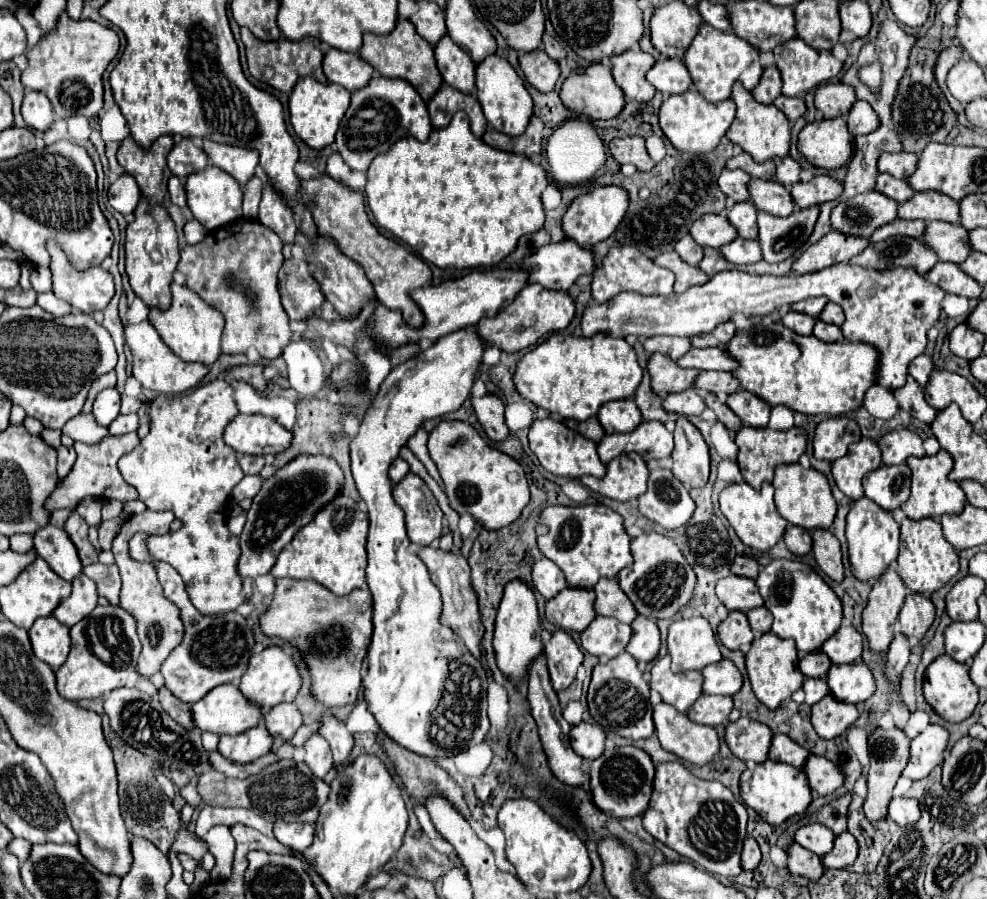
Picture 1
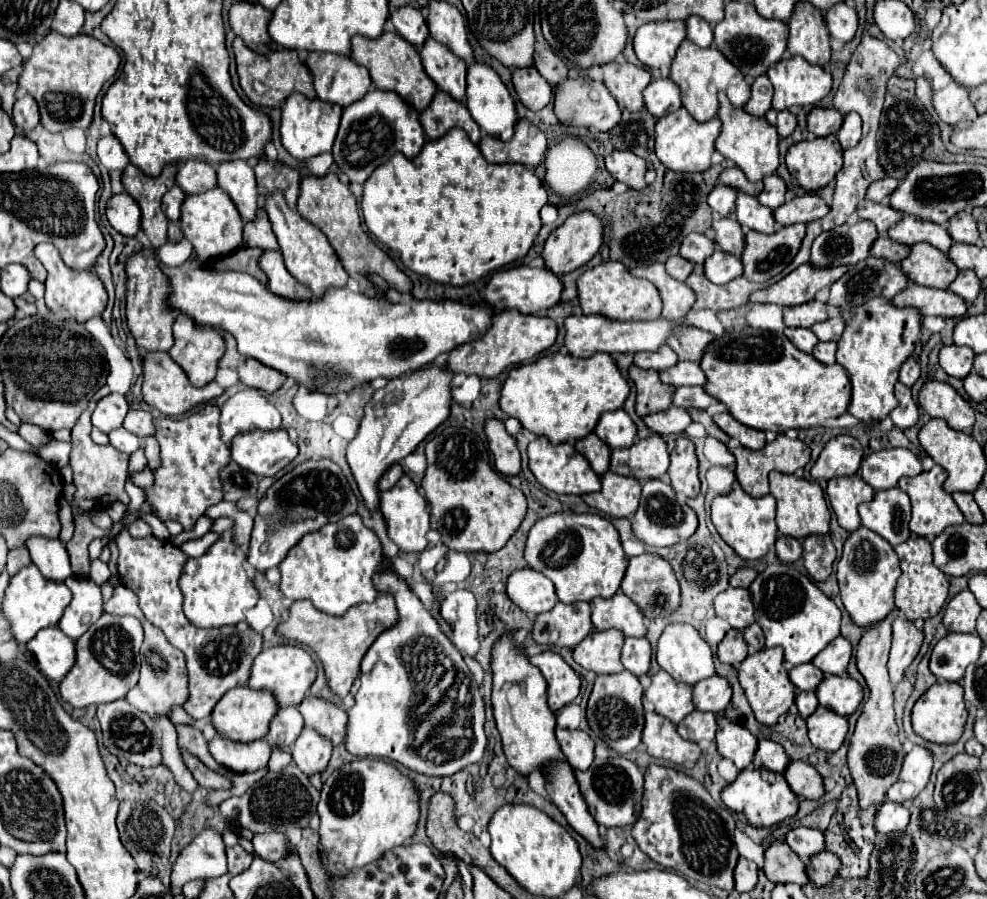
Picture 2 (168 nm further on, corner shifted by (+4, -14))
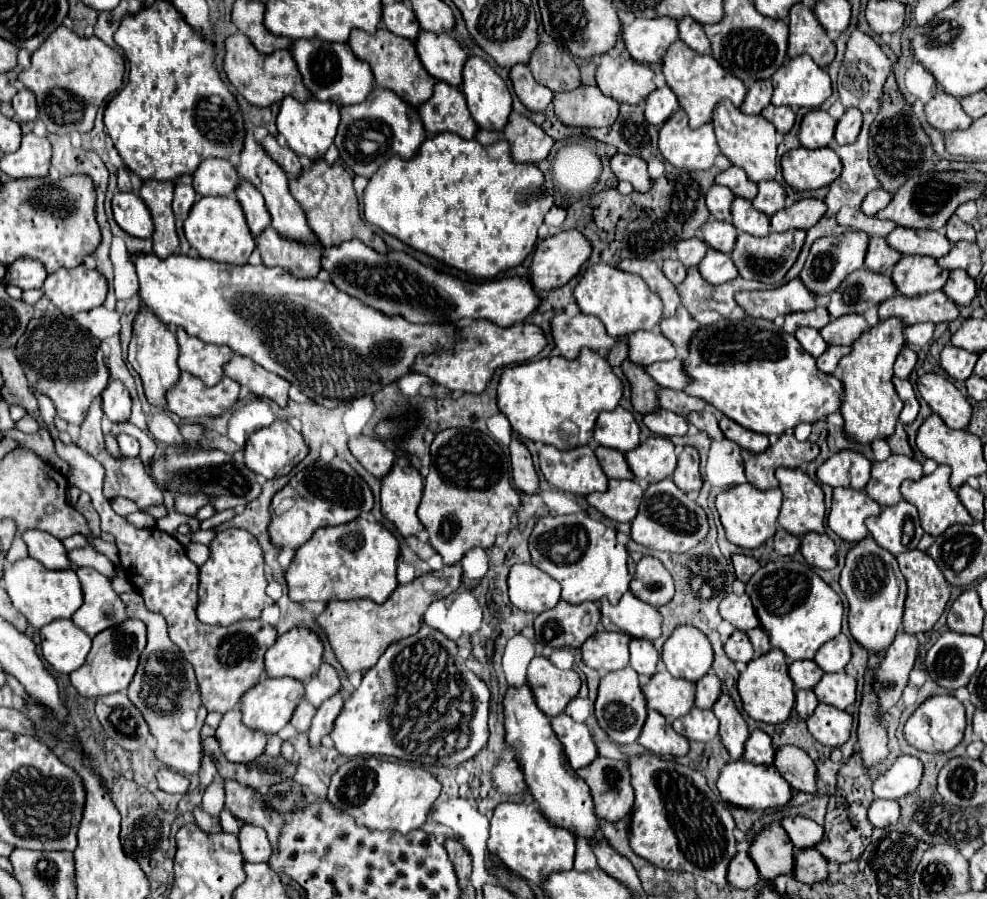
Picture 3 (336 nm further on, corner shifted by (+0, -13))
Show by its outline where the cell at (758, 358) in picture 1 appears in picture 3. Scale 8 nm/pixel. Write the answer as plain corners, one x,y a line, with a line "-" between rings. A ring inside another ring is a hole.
722,319
718,323
700,327
696,335
692,335
692,341
688,345
688,357
682,365
684,373
688,373
690,377
690,383
684,389
684,393
704,399
720,413
724,413
726,417
754,433
782,435
788,429
794,429
800,421
814,423
840,409
842,383
834,375
818,371
816,359
802,349
794,335
784,333
784,329
776,327
772,321
766,319

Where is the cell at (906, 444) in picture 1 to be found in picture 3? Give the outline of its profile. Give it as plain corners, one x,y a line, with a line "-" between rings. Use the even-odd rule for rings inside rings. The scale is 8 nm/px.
890,455
888,459
872,465
872,477
866,485
866,493
878,501
880,507
896,505
900,495
900,485
904,479
918,481
922,477
922,465
906,455

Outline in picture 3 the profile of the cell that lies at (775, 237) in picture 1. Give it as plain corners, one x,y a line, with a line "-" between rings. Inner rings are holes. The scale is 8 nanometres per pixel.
790,229
784,233
770,233
766,237
752,237
748,233
738,233
734,251
732,251
732,261
738,267
740,277
744,279
754,279
754,281
762,281
762,283
780,283
784,279
784,275
788,273
788,269
794,265
802,245
804,245
806,233
800,229

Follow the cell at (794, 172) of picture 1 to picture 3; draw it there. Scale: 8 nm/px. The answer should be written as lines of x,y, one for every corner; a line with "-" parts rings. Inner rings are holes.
762,181
762,183
758,183
758,189
760,191
758,191
756,199
752,199
752,205
758,211
762,211
768,217
772,217
776,211
784,209
786,195
784,195
784,189
782,189
780,183
776,183
776,181

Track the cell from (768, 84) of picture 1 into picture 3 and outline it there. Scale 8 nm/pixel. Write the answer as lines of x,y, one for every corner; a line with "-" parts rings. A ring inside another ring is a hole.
768,79
766,81
756,81
748,89
740,111
748,113
748,115
756,115
756,113
760,113
760,109
770,105
770,97
772,97
772,83

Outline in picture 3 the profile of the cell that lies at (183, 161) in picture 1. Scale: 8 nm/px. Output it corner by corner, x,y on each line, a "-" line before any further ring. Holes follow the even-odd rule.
206,159
194,173
198,195
230,195
240,185
236,169
226,159

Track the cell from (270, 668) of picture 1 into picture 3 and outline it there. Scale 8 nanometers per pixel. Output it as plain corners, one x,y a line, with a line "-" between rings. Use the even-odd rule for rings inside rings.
300,625
276,639
266,653
268,677
294,677
306,681
316,673
322,663
322,641
320,637

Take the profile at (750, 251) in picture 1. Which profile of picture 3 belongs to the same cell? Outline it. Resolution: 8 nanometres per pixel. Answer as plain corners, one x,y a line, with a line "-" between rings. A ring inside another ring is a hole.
708,249
706,257
698,265
698,271
712,285
722,285
738,275
738,269
732,263
730,255
716,253
716,249

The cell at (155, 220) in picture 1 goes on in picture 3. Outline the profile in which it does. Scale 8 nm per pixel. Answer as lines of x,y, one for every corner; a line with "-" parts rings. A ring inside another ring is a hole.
140,311
134,321
134,335
128,349
128,363
140,375
144,385
144,395
150,405
156,405
160,409
166,407
168,387
176,385
176,381
180,379
180,369
176,359
178,359
176,335
168,331
168,327
156,315
152,315
150,311

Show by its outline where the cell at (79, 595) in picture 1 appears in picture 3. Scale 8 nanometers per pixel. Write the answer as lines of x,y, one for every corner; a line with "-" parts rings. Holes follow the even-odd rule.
78,569
76,571
84,591
84,605
74,613
72,621
84,629
90,637
96,637
100,631
124,623
126,609
122,599
114,593
112,581
98,573
96,569

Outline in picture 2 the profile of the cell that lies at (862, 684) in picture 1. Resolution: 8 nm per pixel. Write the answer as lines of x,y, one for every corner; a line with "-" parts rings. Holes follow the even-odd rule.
826,676
822,684
816,688
816,696
820,706
834,710
840,716
850,716
856,712
864,698
864,688
852,676

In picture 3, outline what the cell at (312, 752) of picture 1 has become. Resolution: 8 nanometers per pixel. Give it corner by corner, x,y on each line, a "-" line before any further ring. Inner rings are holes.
336,693
336,697
328,697
328,701
324,701
324,705
320,705
316,717
312,719
312,727
310,727
310,743
314,747
320,745
320,739
324,735
330,733
332,723
336,721
338,713
342,711
342,693

